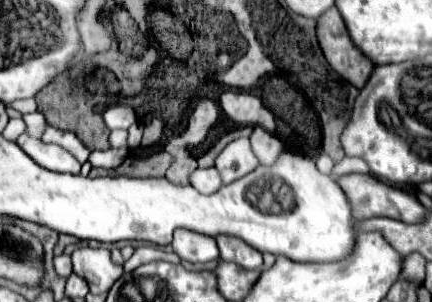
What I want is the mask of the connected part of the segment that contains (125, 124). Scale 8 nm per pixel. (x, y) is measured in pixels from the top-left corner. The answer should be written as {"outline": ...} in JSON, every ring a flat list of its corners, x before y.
{"outline":[[114,105,104,111,104,123,108,129,128,129,137,121,134,109,128,105]]}

